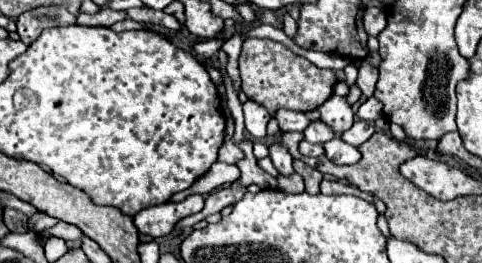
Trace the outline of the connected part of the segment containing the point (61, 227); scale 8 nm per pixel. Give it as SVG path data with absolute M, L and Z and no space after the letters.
M57 222L55 226L45 228L43 232L39 232L39 244L43 244L43 242L45 242L47 238L51 238L51 236L55 236L55 238L63 238L63 240L67 240L67 242L75 242L75 240L81 238L81 230L75 228L73 224Z

